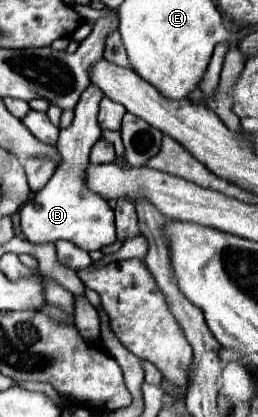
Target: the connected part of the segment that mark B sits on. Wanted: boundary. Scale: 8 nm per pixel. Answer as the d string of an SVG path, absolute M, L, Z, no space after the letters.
M90 84L84 90L80 102L74 108L72 124L68 128L62 128L58 136L56 148L62 154L62 164L56 168L52 180L40 192L36 192L34 198L26 202L20 210L24 238L32 244L68 240L72 244L78 244L78 248L90 252L90 250L100 250L104 244L112 244L116 240L114 210L108 206L106 200L102 200L102 196L86 188L86 168L90 164L88 154L94 142L102 136L96 120L98 104L102 96L104 94L100 92L98 86Z

